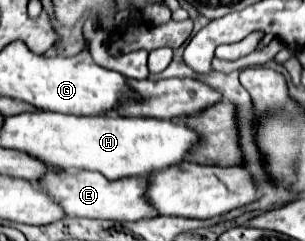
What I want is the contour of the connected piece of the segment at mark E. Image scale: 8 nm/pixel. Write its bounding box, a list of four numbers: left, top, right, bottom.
[41,171,159,221]

